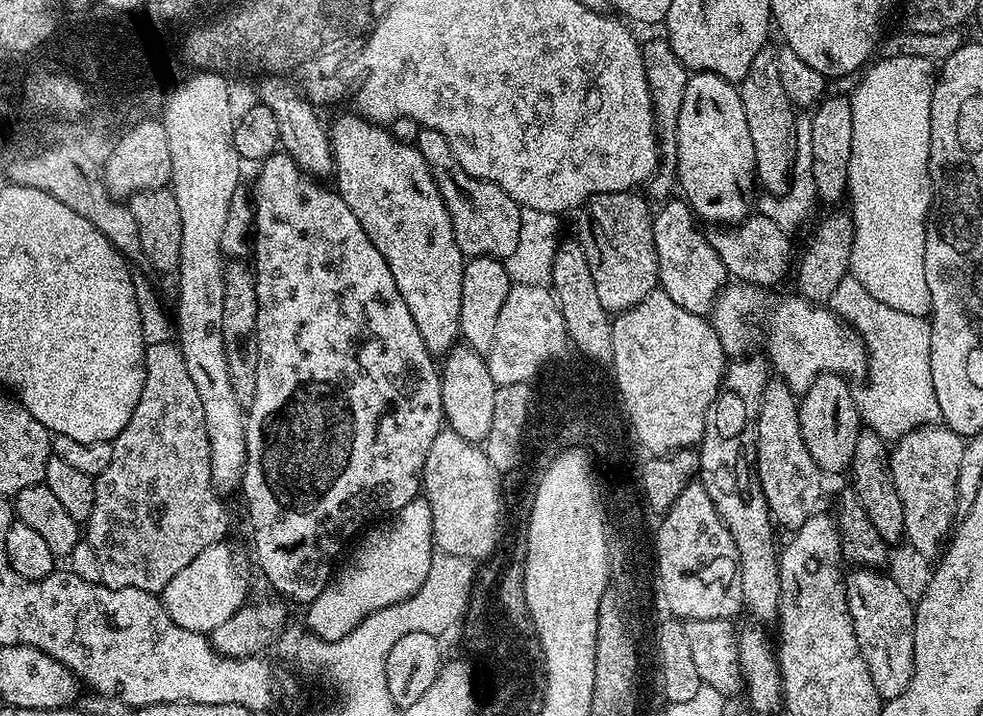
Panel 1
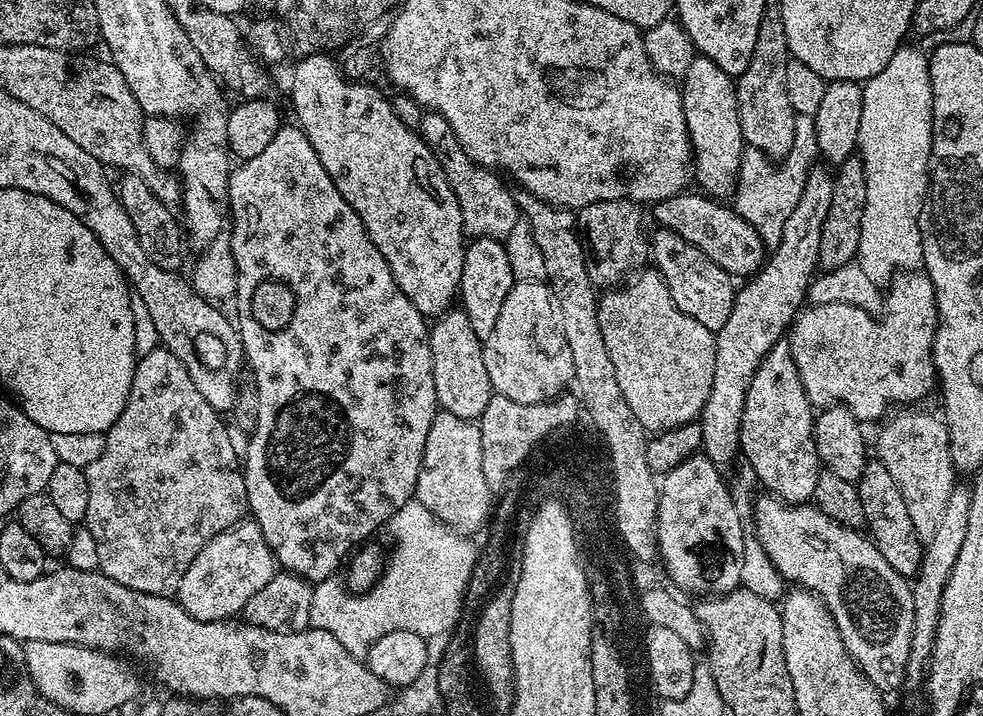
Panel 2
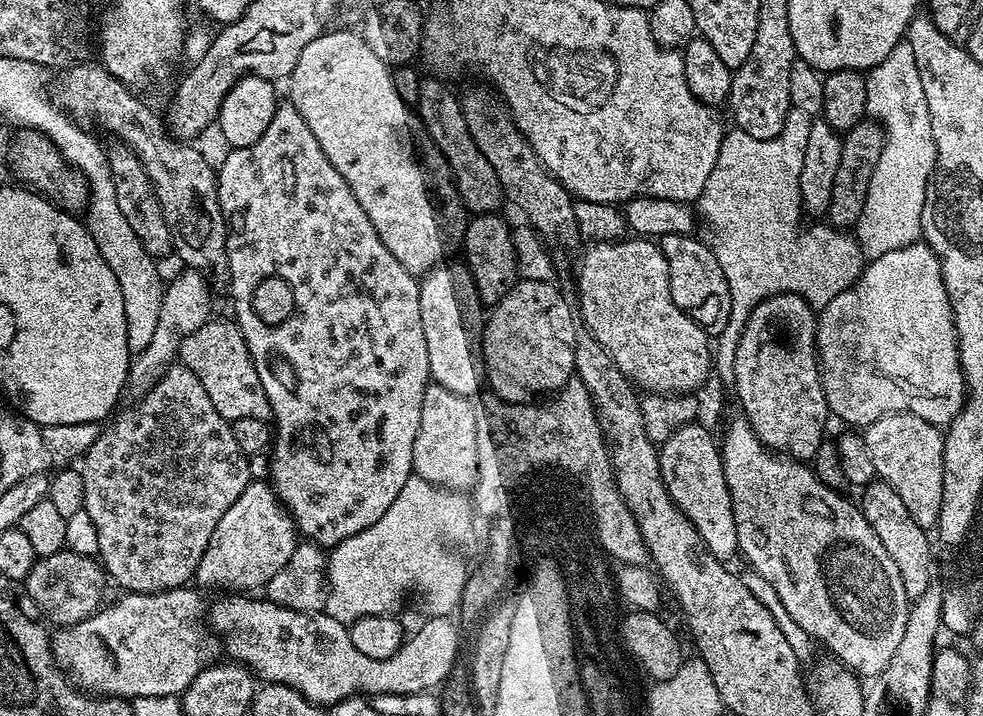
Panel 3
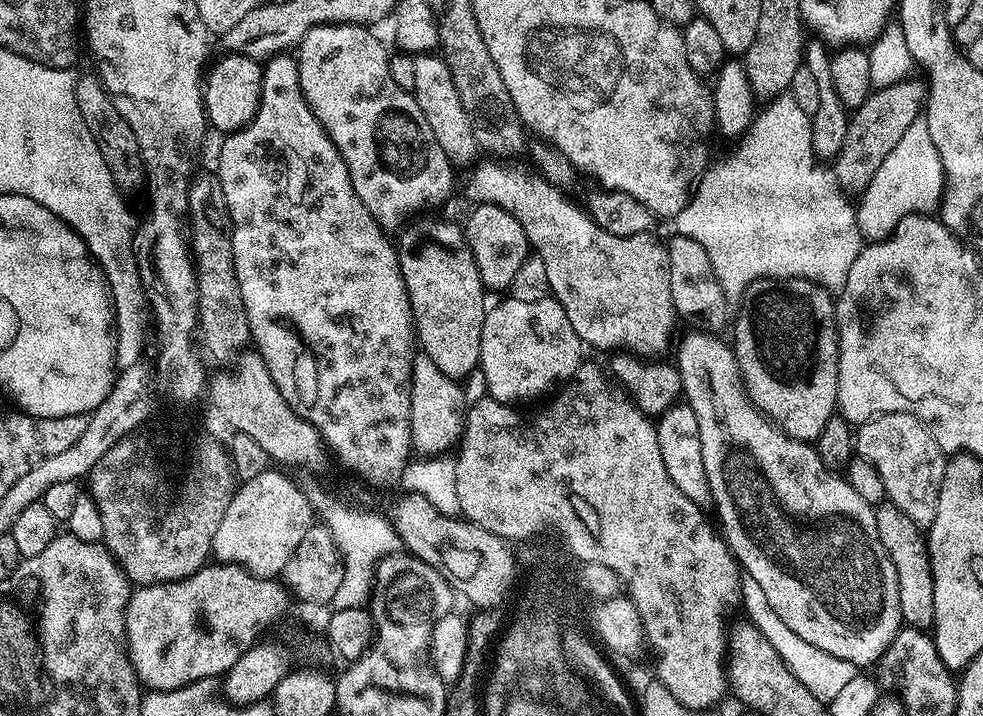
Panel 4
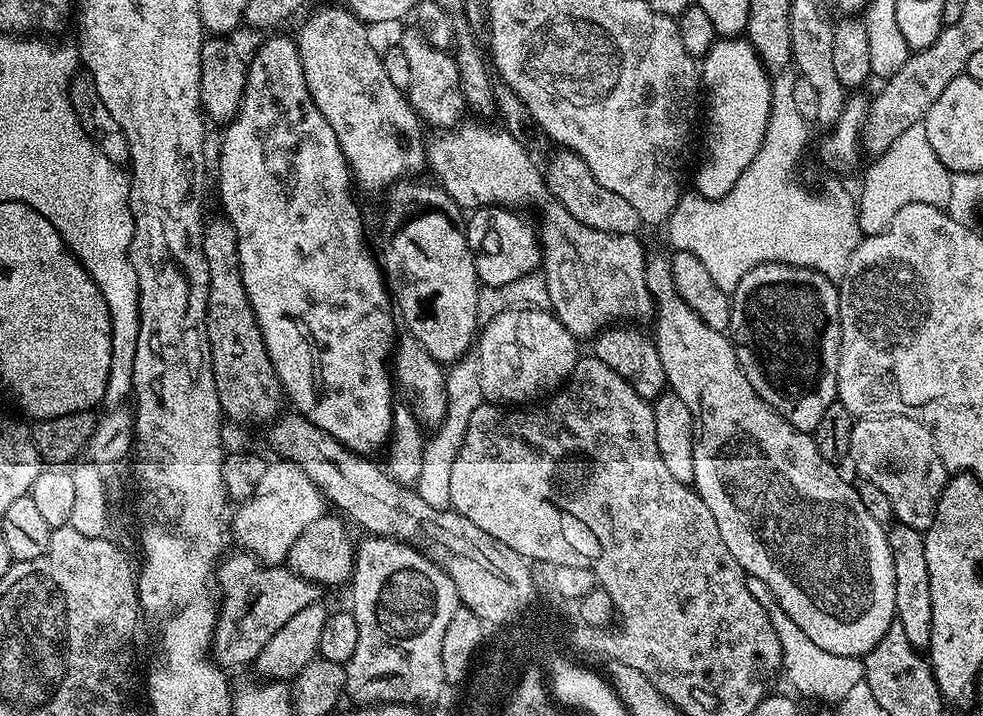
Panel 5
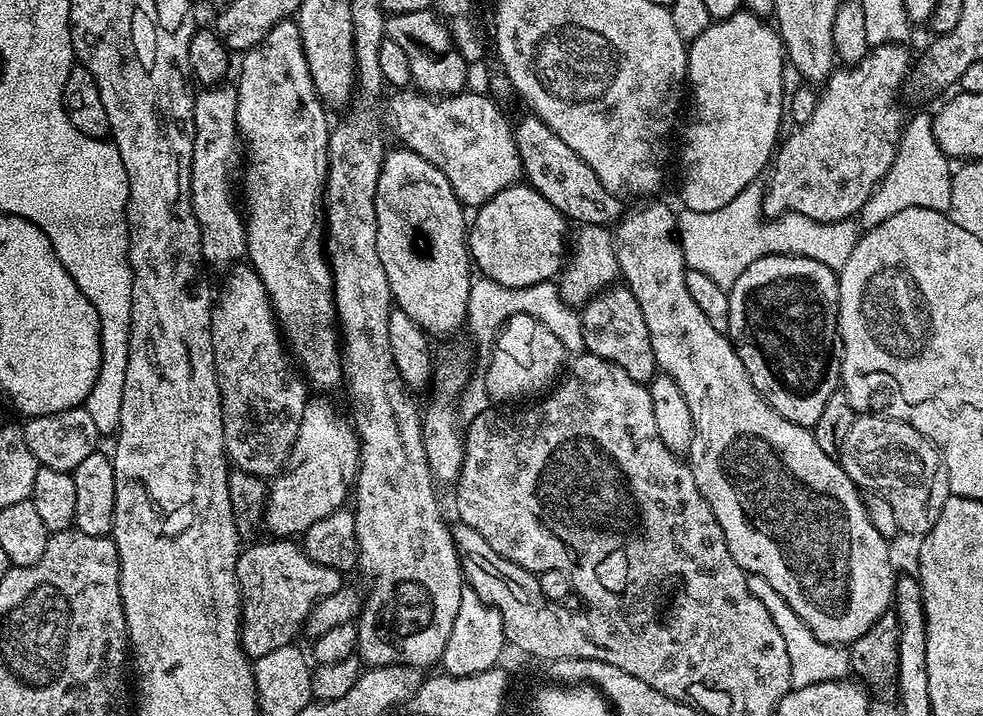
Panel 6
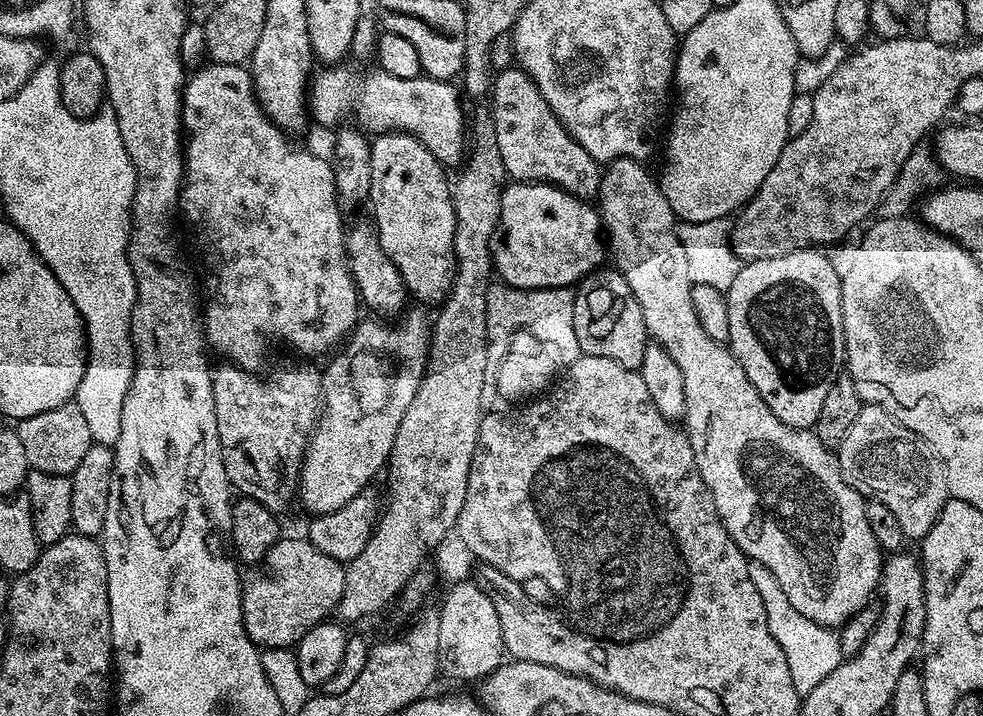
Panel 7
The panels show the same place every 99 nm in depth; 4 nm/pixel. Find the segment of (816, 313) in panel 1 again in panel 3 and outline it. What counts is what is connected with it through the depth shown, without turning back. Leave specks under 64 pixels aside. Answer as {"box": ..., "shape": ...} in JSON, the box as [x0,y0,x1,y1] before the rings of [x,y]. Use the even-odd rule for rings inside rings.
{"box":[816,242,966,426],"shape":[[[917,242],[905,248],[890,250],[890,254],[871,257],[865,263],[860,279],[852,287],[842,290],[842,294],[838,294],[838,298],[831,300],[819,313],[816,326],[816,355],[820,362],[820,381],[826,394],[828,411],[835,419],[837,416],[838,419],[845,420],[848,426],[867,426],[878,422],[878,418],[888,416],[892,412],[913,412],[918,418],[937,426],[951,424],[952,419],[964,407],[966,389],[964,371],[960,368],[960,351],[956,341],[954,314],[950,306],[950,298],[946,294],[946,282],[942,278],[940,259],[934,254],[932,247],[929,244]]]}

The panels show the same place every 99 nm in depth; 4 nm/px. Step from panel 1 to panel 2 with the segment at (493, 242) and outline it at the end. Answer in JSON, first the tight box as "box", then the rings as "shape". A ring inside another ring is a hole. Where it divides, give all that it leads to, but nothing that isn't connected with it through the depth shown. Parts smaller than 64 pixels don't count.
{"box":[418,111,522,238],"shape":[[[425,111],[418,131],[420,137],[432,147],[432,153],[436,155],[438,162],[444,167],[445,174],[448,175],[448,181],[462,210],[465,233],[473,237],[507,238],[510,230],[514,230],[516,221],[521,219],[522,213],[517,197],[512,197],[511,190],[500,181],[501,173],[472,160],[470,154],[458,142],[450,122],[441,112]]]}

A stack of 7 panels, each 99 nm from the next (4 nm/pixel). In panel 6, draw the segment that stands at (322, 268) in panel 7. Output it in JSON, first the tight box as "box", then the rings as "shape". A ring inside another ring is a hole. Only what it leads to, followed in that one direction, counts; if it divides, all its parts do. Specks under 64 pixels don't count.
{"box":[192,86,248,264],"shape":[[[208,86],[204,93],[196,96],[194,122],[194,162],[192,163],[192,205],[196,221],[200,227],[200,250],[205,261],[212,264],[232,264],[235,260],[243,261],[248,250],[246,220],[241,209],[232,201],[232,184],[228,175],[232,172],[232,163],[236,160],[236,147],[242,144],[239,128],[236,127],[236,88],[230,86]]]}

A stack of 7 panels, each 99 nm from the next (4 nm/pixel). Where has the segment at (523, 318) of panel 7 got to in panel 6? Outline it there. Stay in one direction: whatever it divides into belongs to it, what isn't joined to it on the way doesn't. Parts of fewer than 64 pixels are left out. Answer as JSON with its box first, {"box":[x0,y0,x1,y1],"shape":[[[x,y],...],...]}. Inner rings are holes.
{"box":[467,278,585,354],"shape":[[[487,278],[473,279],[468,299],[467,331],[472,331],[472,340],[480,352],[487,353],[496,344],[501,333],[501,325],[514,315],[532,315],[544,323],[561,340],[568,354],[585,351],[580,325],[580,312],[562,298],[559,287],[552,280],[543,280],[534,286],[507,288]]]}

